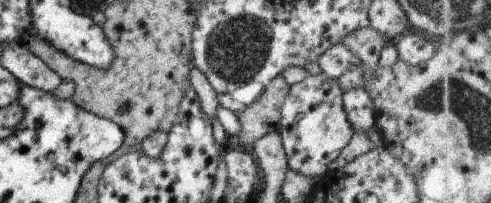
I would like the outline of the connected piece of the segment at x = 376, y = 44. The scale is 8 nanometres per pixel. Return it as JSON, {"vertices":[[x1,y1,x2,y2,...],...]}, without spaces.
{"vertices":[[358,28,352,34,348,34,340,44,344,44,362,62,369,71,378,67,379,53,386,45,385,37,372,29]]}

